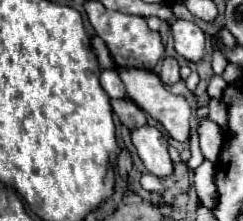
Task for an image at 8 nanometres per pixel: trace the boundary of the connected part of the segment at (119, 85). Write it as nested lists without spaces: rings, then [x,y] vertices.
[[[115,70],[101,72],[101,86],[105,88],[110,98],[124,98],[126,95],[125,84],[121,82],[121,78]]]

